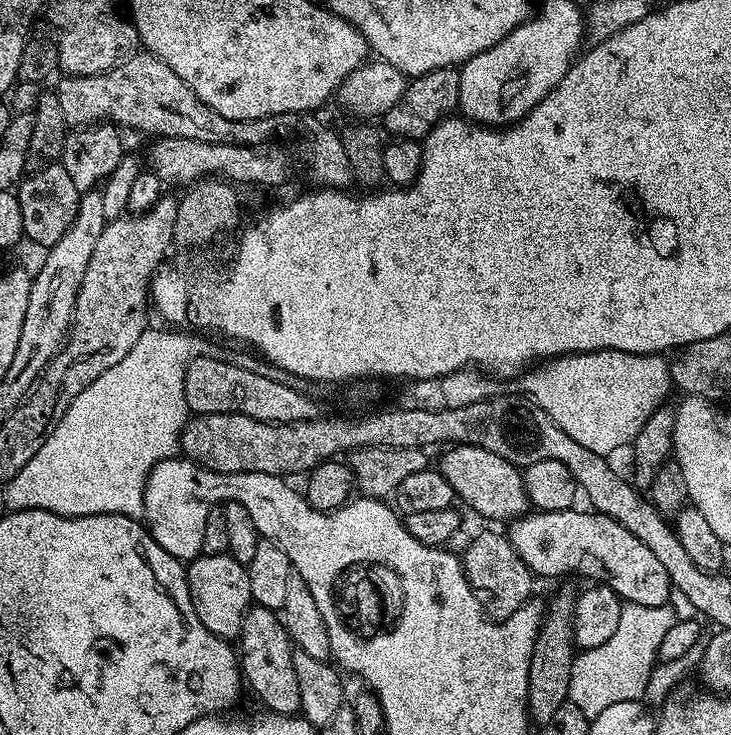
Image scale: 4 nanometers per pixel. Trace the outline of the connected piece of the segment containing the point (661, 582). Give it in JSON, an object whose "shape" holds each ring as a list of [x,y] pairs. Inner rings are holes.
{"shape":[[[575,507],[561,512],[529,511],[523,516],[516,517],[507,525],[508,541],[518,550],[518,558],[526,562],[526,566],[537,577],[560,576],[563,572],[577,572],[580,576],[589,576],[589,581],[599,582],[613,588],[620,595],[621,601],[638,604],[640,606],[665,606],[669,603],[668,595],[673,595],[672,579],[666,574],[662,562],[654,555],[654,550],[646,546],[626,526],[622,526],[614,518],[601,516],[595,510],[576,512]]]}

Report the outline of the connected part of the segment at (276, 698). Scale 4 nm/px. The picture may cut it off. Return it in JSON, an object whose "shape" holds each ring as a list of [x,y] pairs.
{"shape":[[[253,606],[242,622],[238,637],[238,659],[242,680],[252,687],[252,692],[265,705],[267,711],[277,716],[293,717],[300,712],[298,674],[294,674],[292,653],[294,645],[283,619],[273,609]]]}

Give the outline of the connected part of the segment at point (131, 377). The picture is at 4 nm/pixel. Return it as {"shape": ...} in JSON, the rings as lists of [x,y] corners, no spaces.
{"shape":[[[155,326],[145,328],[142,338],[138,338],[138,342],[134,342],[130,354],[126,354],[126,358],[122,358],[122,362],[114,362],[114,366],[110,366],[110,370],[106,370],[106,374],[98,374],[98,378],[94,378],[94,382],[90,382],[90,386],[86,386],[86,390],[82,390],[82,394],[78,394],[74,398],[74,402],[70,402],[66,414],[62,414],[62,422],[58,422],[58,426],[54,426],[54,434],[50,434],[50,438],[46,438],[46,442],[42,442],[42,450],[38,450],[38,454],[34,454],[34,458],[30,458],[30,462],[26,462],[26,466],[22,466],[22,470],[18,470],[18,474],[14,474],[14,478],[10,478],[10,482],[3,485],[2,494],[6,498],[6,506],[9,510],[21,512],[41,508],[59,516],[118,514],[119,516],[129,516],[132,520],[140,520],[143,517],[144,483],[148,480],[150,470],[159,460],[171,460],[177,455],[180,447],[180,433],[183,432],[184,425],[190,419],[186,406],[184,369],[194,355],[192,340],[180,333],[183,331],[168,331],[172,332],[163,332],[162,329],[155,328]]]}

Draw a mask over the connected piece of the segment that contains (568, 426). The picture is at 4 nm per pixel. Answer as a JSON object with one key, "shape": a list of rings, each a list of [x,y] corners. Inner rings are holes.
{"shape":[[[603,348],[600,352],[574,352],[567,356],[553,356],[539,365],[537,372],[528,370],[523,373],[527,395],[574,438],[574,442],[594,450],[594,454],[608,458],[611,452],[633,443],[636,435],[642,430],[654,414],[654,410],[665,403],[668,388],[673,387],[672,373],[667,359],[660,354],[630,354]]]}

